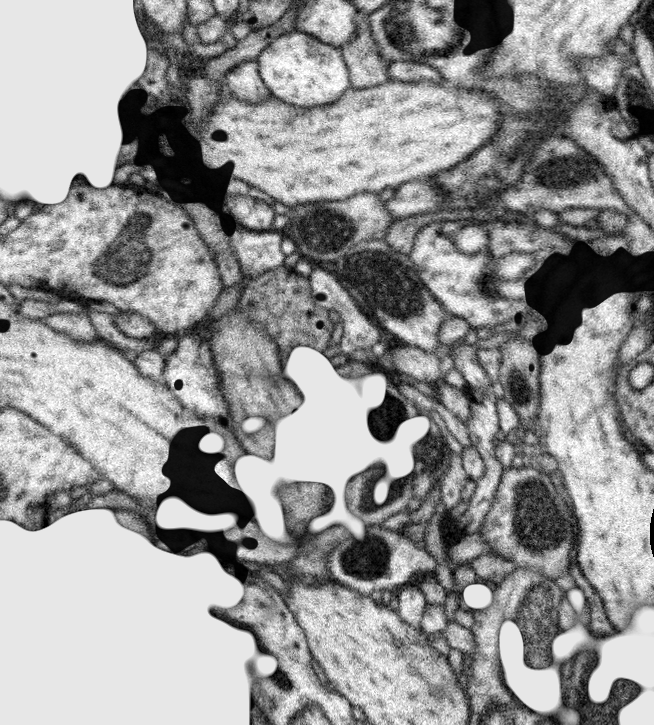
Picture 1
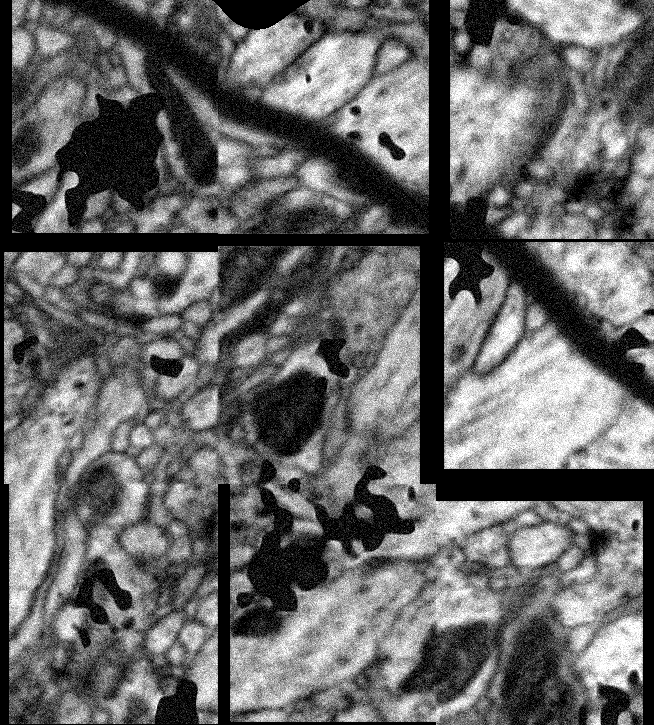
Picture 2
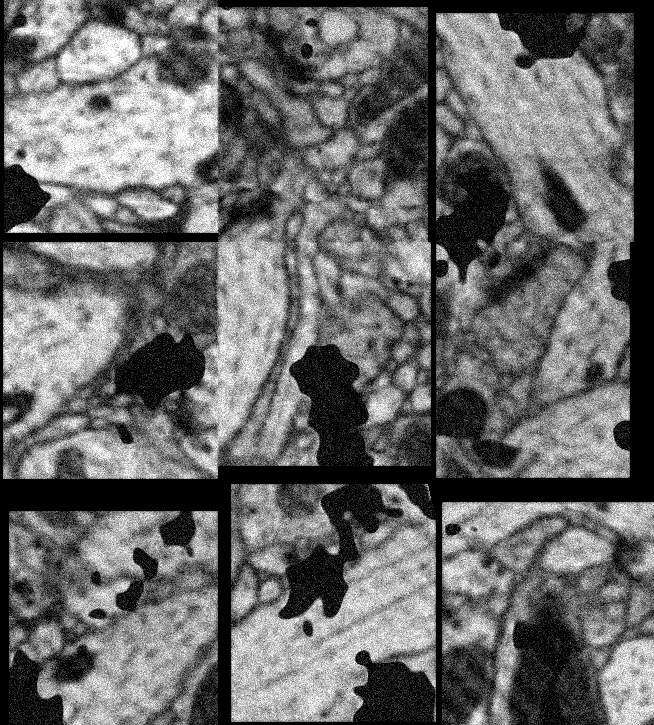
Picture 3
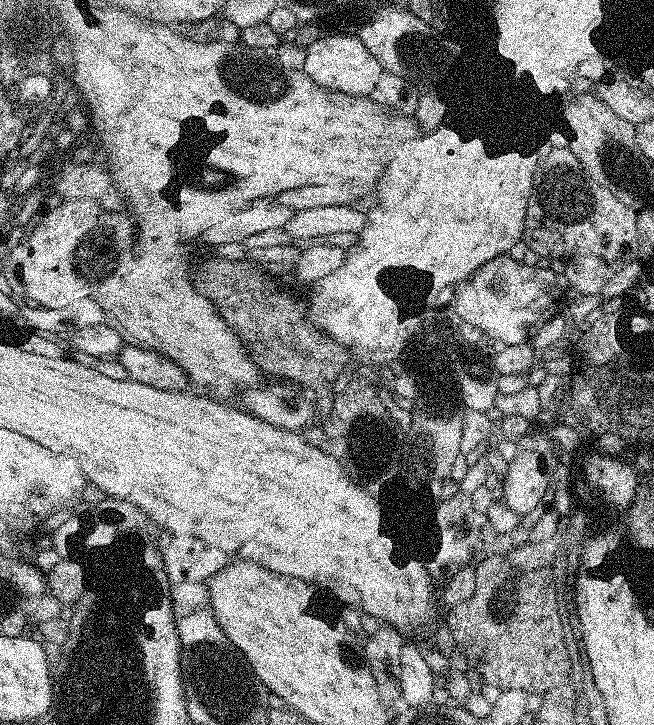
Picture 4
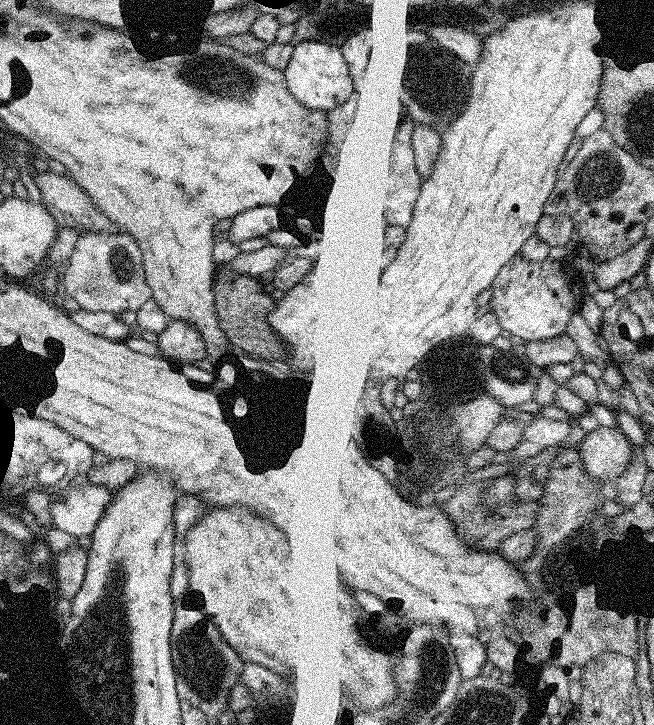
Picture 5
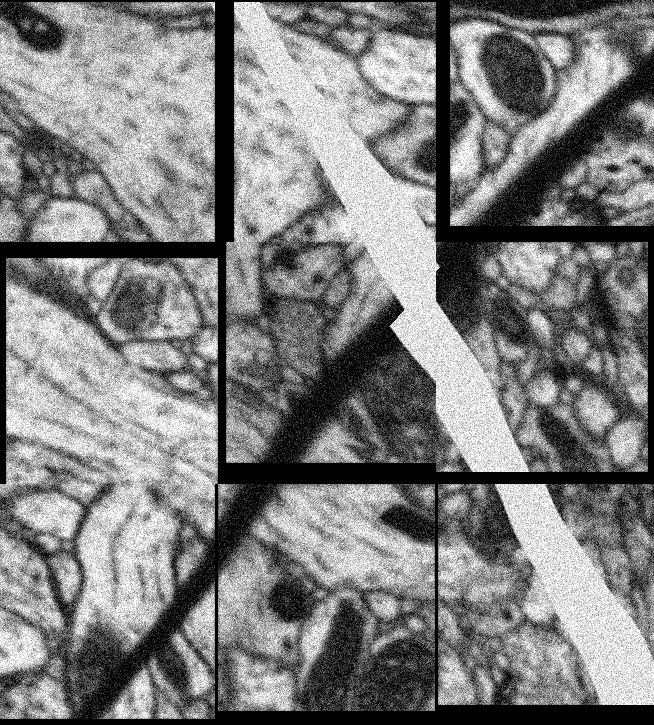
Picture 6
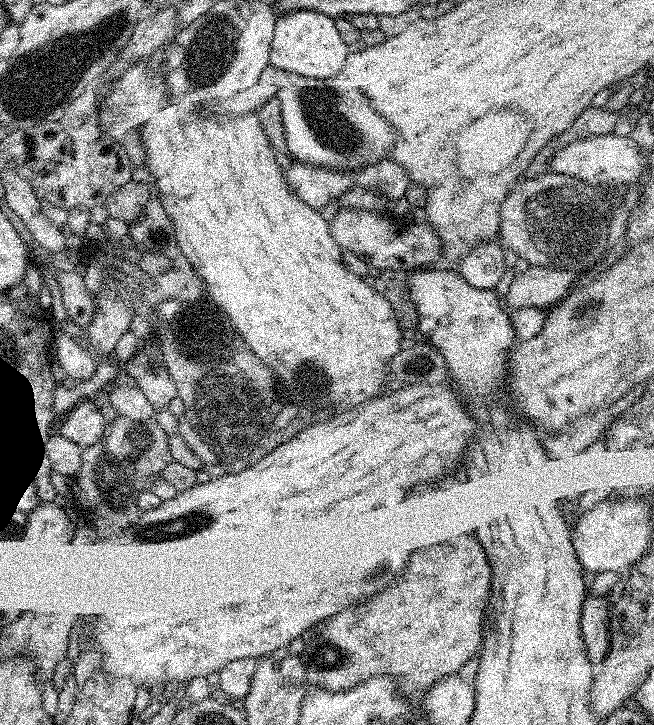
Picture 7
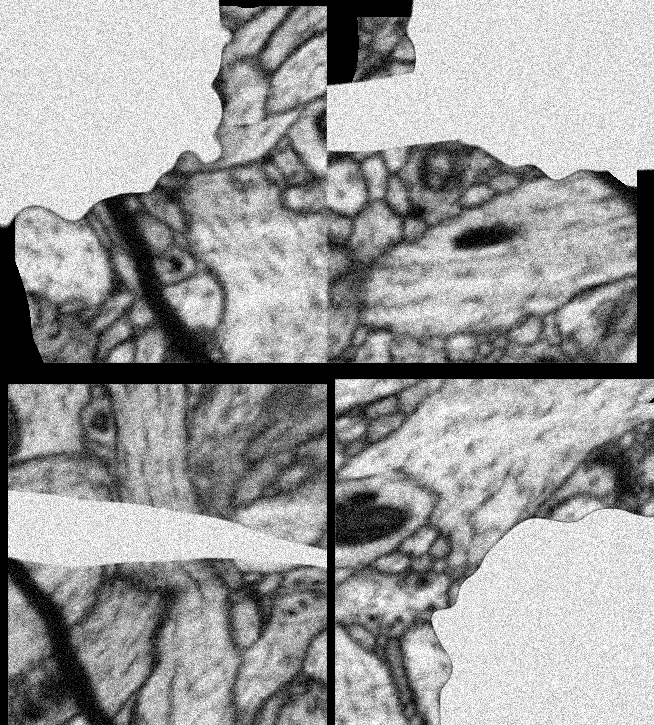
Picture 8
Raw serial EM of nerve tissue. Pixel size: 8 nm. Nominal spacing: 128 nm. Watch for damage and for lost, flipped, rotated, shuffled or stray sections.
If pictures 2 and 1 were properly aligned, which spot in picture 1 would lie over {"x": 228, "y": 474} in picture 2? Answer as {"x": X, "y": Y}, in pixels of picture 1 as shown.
{"x": 420, "y": 481}

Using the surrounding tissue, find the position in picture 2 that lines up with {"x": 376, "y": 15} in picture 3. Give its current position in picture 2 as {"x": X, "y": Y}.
{"x": 217, "y": 221}

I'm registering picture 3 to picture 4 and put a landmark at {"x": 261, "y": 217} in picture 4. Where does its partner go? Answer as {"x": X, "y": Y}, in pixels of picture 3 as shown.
{"x": 127, "y": 195}

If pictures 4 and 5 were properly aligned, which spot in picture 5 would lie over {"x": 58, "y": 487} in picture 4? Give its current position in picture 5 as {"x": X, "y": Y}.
{"x": 68, "y": 465}

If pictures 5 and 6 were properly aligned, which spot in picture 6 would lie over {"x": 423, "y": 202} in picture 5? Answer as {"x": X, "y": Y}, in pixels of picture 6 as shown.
{"x": 485, "y": 173}

